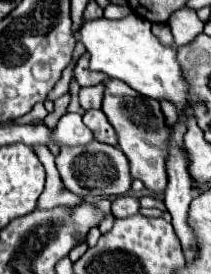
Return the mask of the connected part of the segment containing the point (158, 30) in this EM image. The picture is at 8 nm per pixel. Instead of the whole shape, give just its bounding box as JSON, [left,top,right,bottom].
[152,23,174,46]

